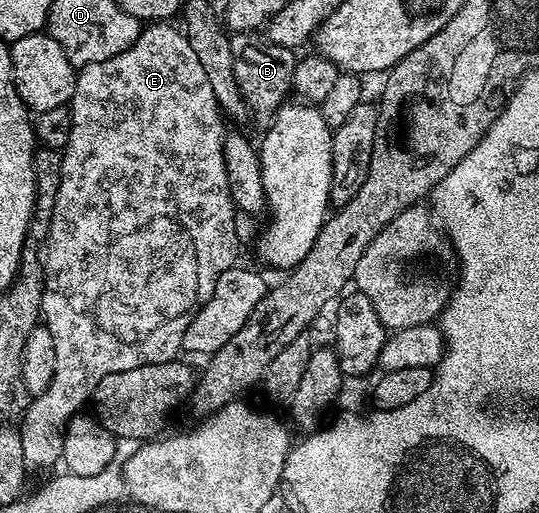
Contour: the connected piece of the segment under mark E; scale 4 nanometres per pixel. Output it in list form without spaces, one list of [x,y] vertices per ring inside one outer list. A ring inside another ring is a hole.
[[[154,22],[143,27],[142,33],[136,38],[128,50],[108,58],[104,62],[89,64],[81,69],[74,78],[74,93],[68,105],[72,114],[72,134],[68,134],[68,142],[62,152],[62,177],[60,178],[60,194],[56,194],[56,206],[52,210],[52,222],[46,235],[42,265],[44,266],[44,298],[42,299],[42,316],[44,327],[52,334],[52,342],[56,345],[56,370],[52,374],[52,382],[44,394],[33,397],[30,407],[20,421],[22,437],[22,453],[27,469],[50,468],[62,458],[62,429],[74,416],[83,411],[82,408],[91,403],[100,378],[108,378],[108,374],[120,370],[136,370],[136,366],[148,366],[175,359],[182,352],[184,330],[188,330],[188,322],[212,298],[212,290],[216,290],[216,278],[224,274],[224,270],[235,267],[238,256],[238,228],[234,225],[236,209],[234,199],[228,190],[228,174],[224,170],[224,116],[216,102],[216,94],[212,94],[212,86],[204,75],[196,53],[188,46],[185,31],[178,32],[166,22]]]

